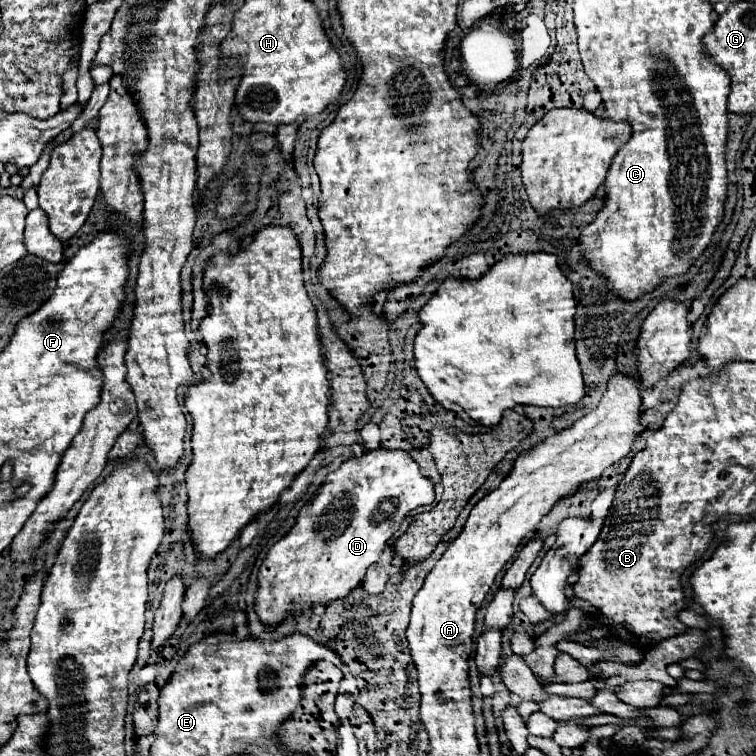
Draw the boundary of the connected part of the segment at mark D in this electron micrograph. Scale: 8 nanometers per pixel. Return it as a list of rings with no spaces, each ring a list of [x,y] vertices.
[[[376,449],[366,451],[358,459],[344,461],[340,469],[326,477],[326,483],[318,489],[312,499],[310,511],[300,511],[296,525],[268,551],[260,573],[254,609],[268,631],[276,629],[286,617],[300,615],[304,609],[314,605],[328,605],[336,599],[344,599],[352,589],[356,589],[370,565],[374,565],[384,551],[388,539],[400,529],[404,517],[422,505],[434,501],[434,485],[422,477],[418,463],[406,451]]]

